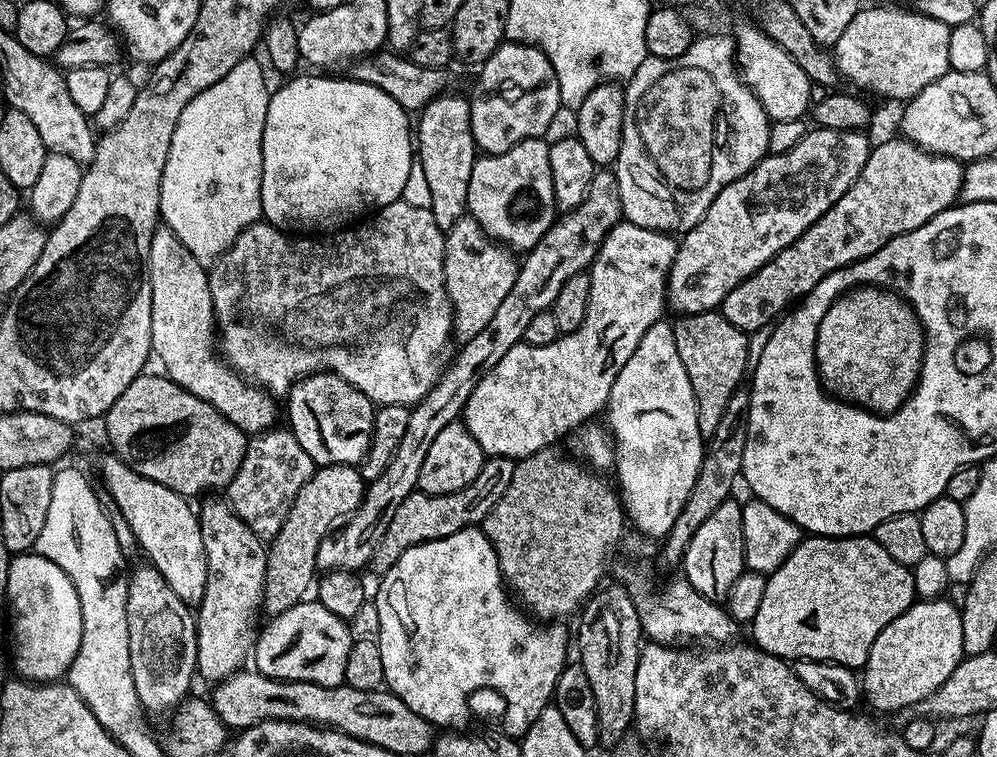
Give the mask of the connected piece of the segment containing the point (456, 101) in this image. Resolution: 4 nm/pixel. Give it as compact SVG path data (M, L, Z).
M452 95L435 96L419 113L420 125L414 128L414 144L430 188L434 222L438 222L438 226L445 230L452 228L454 222L466 214L470 170L474 170L478 155L474 134L470 130L470 103L465 97L463 100L460 96Z

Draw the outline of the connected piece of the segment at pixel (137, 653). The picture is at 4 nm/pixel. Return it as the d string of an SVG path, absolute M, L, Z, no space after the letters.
M143 562L133 570L132 576L127 577L128 593L126 594L126 630L130 630L130 674L134 678L134 690L140 699L141 709L147 713L156 712L159 708L169 708L175 710L189 699L192 688L192 676L197 675L196 666L196 618L193 609L186 602L182 602L182 598L178 598L178 594L174 594L174 590L170 590L170 582L166 582L166 578L162 578L162 574L150 562Z

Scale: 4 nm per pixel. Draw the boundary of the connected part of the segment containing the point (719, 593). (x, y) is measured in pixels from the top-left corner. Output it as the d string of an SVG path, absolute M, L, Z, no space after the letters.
M730 498L698 526L694 538L690 538L690 546L686 546L682 561L683 579L698 590L708 600L720 602L727 597L730 586L738 582L738 578L746 569L744 566L744 547L742 546L742 504L736 498Z

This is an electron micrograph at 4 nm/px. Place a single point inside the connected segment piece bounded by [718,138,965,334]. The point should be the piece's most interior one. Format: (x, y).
(901, 187)

